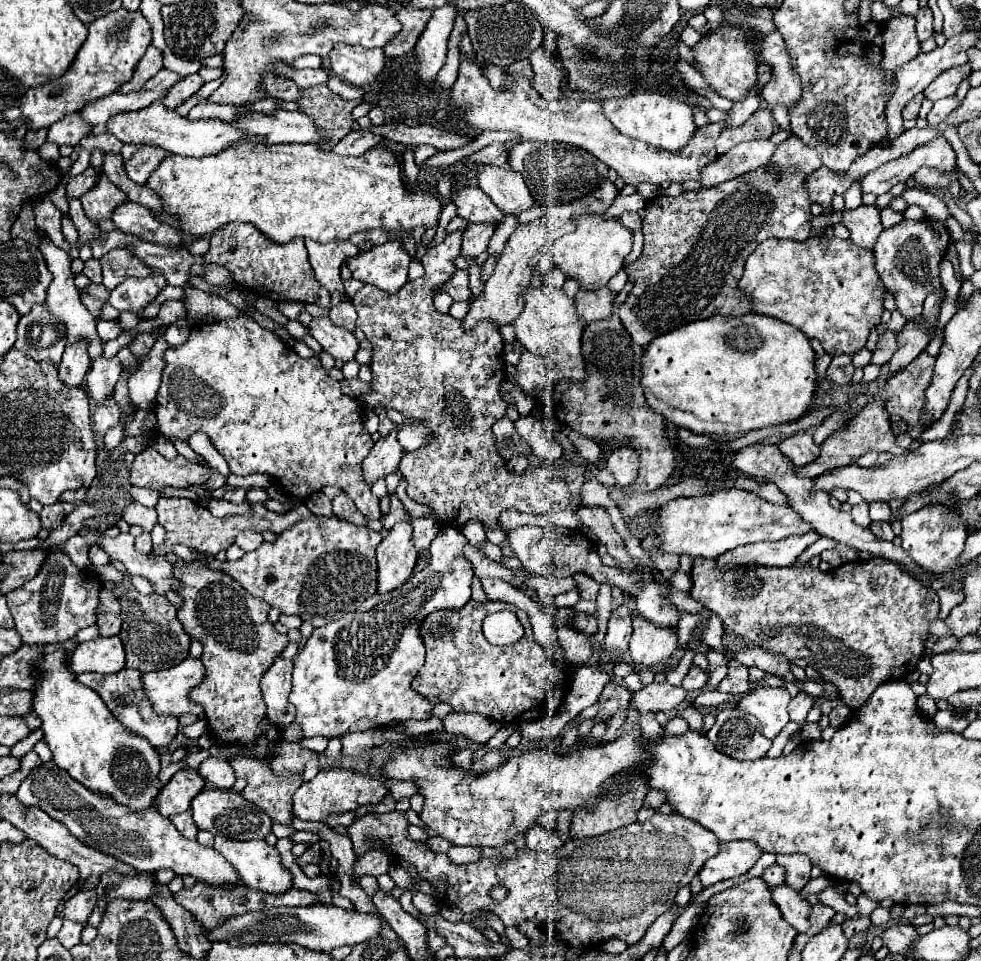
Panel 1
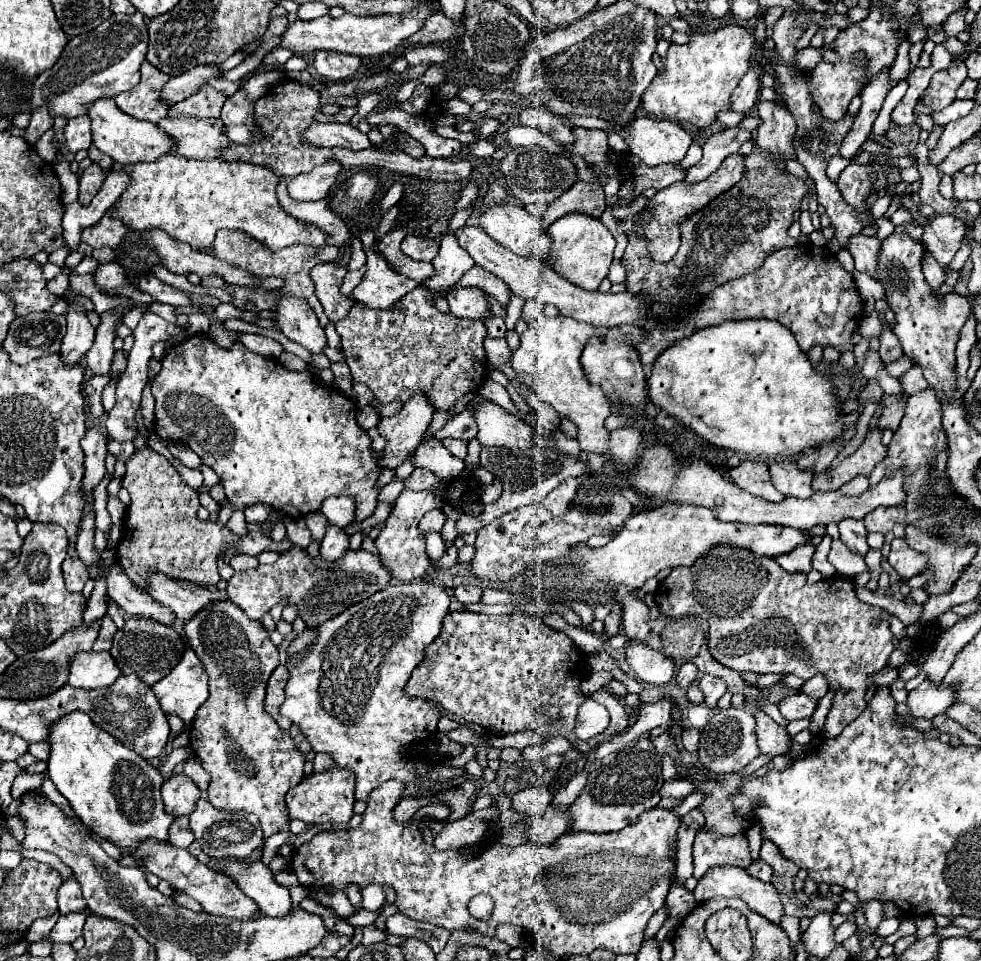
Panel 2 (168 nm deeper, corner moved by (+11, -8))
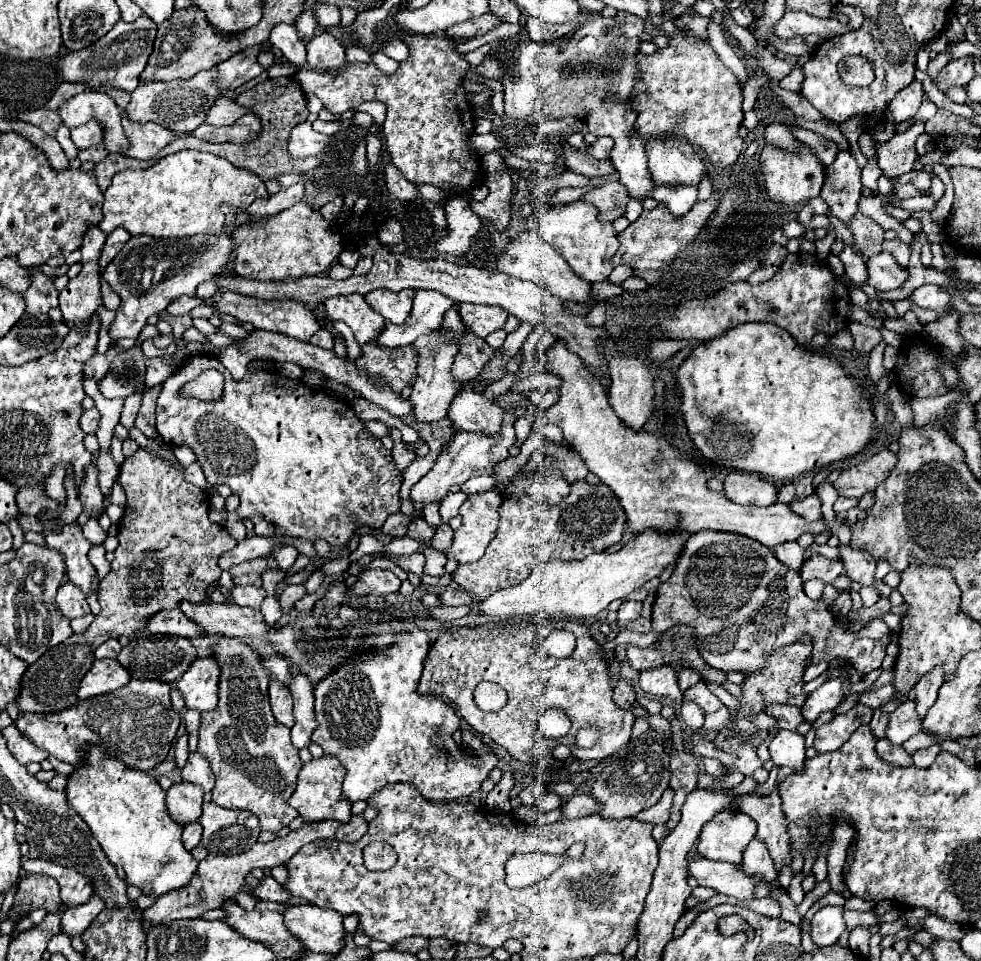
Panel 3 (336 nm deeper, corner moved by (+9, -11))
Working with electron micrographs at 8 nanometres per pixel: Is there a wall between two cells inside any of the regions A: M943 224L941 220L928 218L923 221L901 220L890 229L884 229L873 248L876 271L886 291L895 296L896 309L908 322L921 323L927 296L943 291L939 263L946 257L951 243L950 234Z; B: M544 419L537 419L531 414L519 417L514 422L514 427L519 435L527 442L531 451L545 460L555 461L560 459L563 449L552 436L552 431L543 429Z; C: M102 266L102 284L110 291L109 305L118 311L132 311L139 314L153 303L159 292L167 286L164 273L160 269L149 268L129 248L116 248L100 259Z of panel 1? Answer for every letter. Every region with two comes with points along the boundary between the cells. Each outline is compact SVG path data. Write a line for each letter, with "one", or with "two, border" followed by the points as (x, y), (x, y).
A: one
B: one
C: two, border (151, 268), (150, 272), (143, 277), (128, 276), (110, 291)

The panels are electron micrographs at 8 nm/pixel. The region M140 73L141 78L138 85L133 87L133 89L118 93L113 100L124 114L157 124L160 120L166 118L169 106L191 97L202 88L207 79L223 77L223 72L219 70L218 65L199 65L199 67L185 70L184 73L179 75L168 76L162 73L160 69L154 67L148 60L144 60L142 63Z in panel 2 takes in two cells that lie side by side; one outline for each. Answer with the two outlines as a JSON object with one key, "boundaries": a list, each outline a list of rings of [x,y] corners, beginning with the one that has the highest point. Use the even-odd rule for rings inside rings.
{"boundaries":[[[[148,60],[142,63],[140,73],[138,85],[118,93],[113,100],[124,114],[158,124],[168,113],[169,105],[161,104],[160,91],[169,76]]],[[[199,65],[179,75],[169,76],[160,91],[161,104],[172,106],[183,101],[201,89],[207,79],[222,78],[222,74],[218,65]]]]}

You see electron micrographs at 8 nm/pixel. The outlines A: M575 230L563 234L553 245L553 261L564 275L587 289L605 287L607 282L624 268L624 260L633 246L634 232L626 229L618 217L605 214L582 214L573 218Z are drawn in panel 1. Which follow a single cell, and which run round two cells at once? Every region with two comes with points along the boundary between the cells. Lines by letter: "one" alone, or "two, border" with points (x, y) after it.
A: one

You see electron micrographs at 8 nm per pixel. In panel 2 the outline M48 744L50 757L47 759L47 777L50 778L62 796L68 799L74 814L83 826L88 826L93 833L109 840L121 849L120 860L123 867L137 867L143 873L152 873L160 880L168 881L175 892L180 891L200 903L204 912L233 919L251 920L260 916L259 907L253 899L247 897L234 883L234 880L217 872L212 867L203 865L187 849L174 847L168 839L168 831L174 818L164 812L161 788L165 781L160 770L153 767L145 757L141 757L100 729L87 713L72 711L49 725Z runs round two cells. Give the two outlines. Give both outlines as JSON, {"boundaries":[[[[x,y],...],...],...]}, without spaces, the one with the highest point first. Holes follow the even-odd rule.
{"boundaries":[[[[72,711],[49,725],[47,777],[62,796],[68,799],[83,826],[109,840],[126,853],[147,837],[168,839],[174,818],[164,812],[161,788],[165,781],[160,770],[100,729],[87,713]]],[[[147,837],[139,843],[133,853],[126,853],[124,850],[121,850],[121,853],[122,856],[117,861],[119,865],[137,867],[145,874],[152,873],[160,880],[168,881],[175,892],[180,891],[198,901],[204,912],[245,921],[260,916],[258,905],[243,893],[232,878],[225,876],[222,871],[217,872],[214,868],[201,864],[187,849],[174,847],[167,840],[159,841]]]]}

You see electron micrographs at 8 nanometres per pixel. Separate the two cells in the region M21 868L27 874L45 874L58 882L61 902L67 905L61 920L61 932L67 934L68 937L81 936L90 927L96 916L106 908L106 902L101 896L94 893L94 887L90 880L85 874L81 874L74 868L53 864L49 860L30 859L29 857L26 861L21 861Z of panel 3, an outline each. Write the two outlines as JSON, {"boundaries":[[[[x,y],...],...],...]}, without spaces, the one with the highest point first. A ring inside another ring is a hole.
{"boundaries":[[[[28,859],[21,861],[21,868],[27,874],[45,874],[58,882],[61,902],[72,908],[85,904],[94,893],[90,880],[78,870],[50,863],[49,860]]],[[[95,893],[85,904],[72,908],[67,907],[61,920],[61,932],[67,934],[68,937],[81,936],[105,908],[106,902]]]]}

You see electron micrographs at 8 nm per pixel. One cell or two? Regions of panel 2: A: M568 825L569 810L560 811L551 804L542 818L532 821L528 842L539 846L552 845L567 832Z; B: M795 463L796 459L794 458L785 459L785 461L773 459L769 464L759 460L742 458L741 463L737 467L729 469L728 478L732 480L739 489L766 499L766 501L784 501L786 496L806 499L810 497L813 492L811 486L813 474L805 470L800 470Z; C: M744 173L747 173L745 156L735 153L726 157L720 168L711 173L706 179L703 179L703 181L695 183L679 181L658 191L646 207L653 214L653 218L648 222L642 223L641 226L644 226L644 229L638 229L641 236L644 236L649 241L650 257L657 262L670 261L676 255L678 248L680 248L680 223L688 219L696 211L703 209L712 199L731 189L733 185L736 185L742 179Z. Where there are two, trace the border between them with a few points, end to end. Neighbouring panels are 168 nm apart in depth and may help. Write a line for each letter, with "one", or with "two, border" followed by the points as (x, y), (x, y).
A: one
B: two, border (769, 464), (768, 471), (771, 482), (785, 496)
C: one

